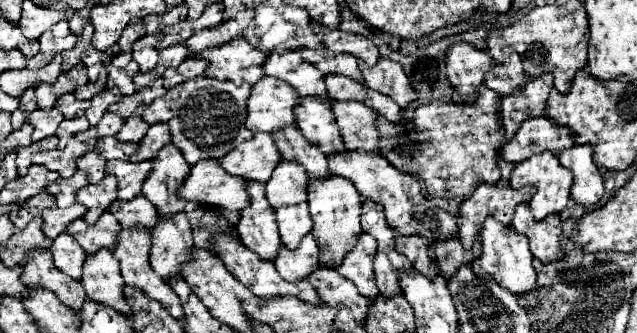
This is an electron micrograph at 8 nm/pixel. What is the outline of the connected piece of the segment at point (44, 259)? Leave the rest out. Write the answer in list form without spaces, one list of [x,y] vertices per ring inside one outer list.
[[[34,249],[28,253],[28,263],[22,267],[22,283],[24,285],[40,285],[42,289],[48,289],[60,297],[60,303],[68,305],[74,311],[80,311],[86,293],[80,285],[80,281],[64,275],[60,269],[54,267],[52,253],[48,249]]]

